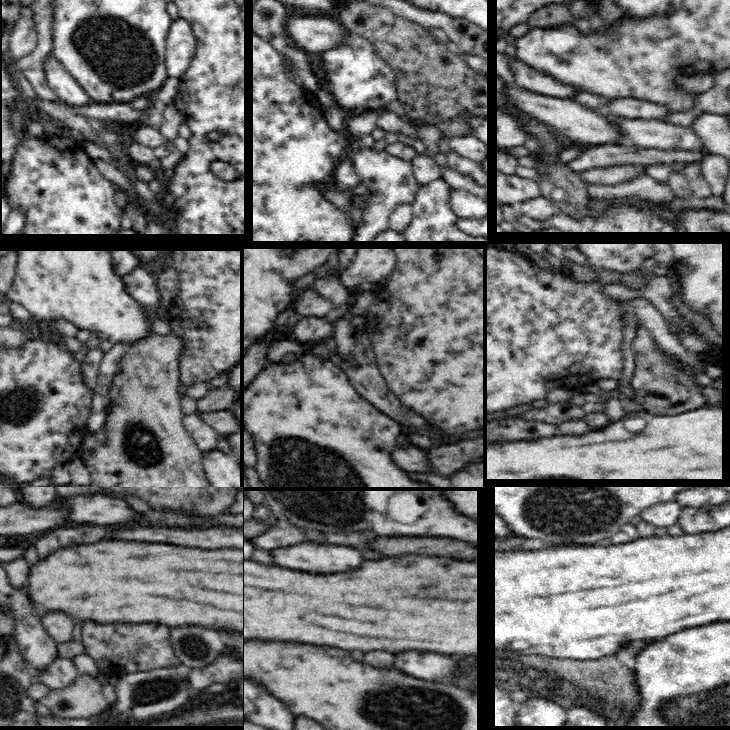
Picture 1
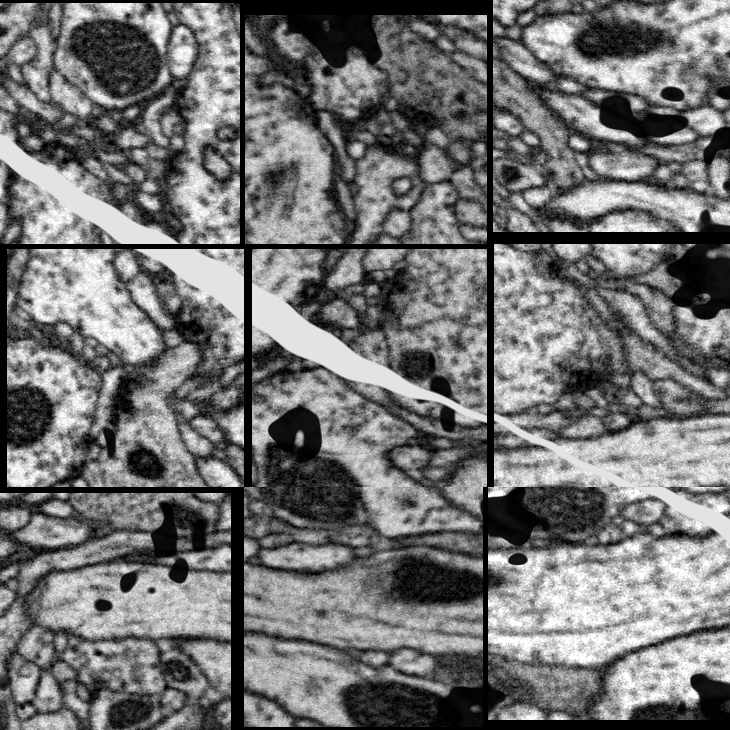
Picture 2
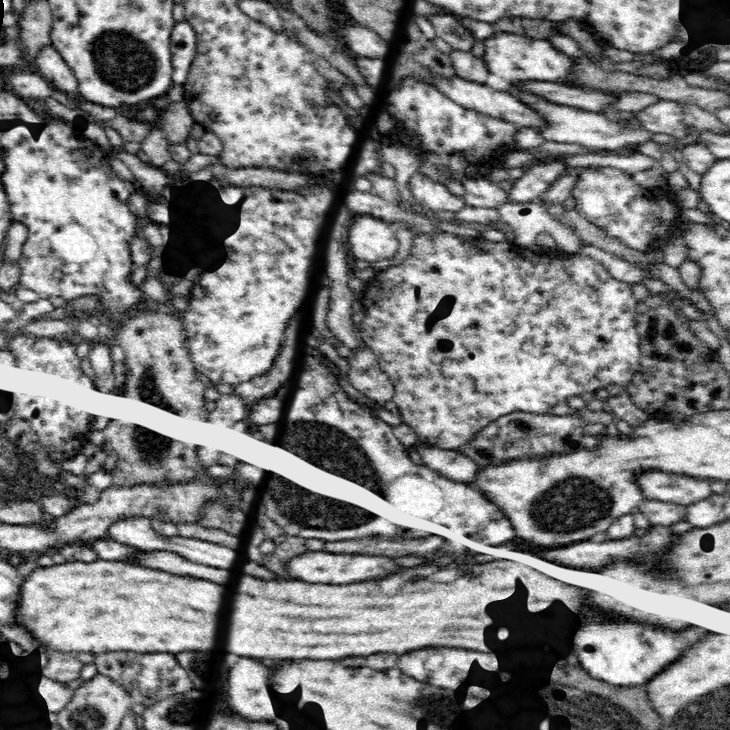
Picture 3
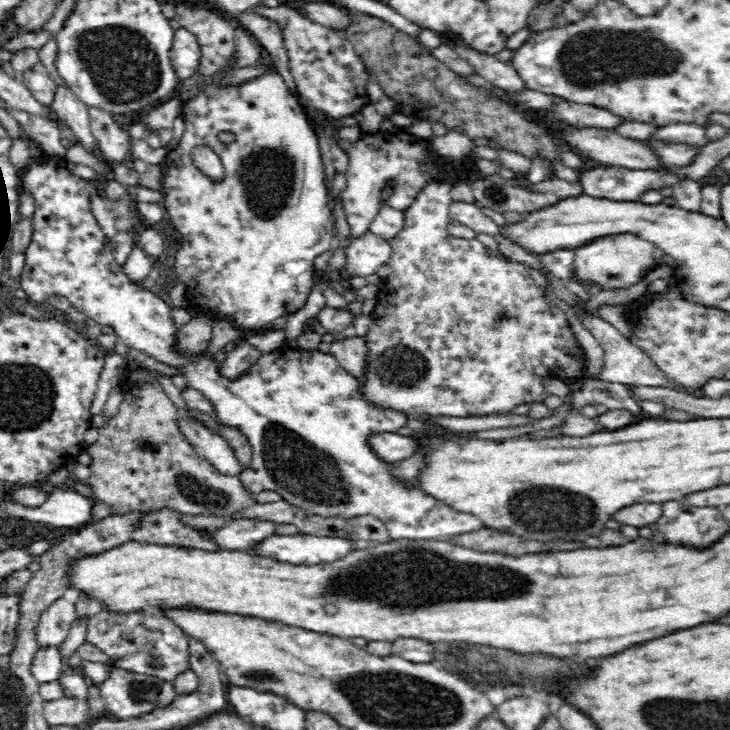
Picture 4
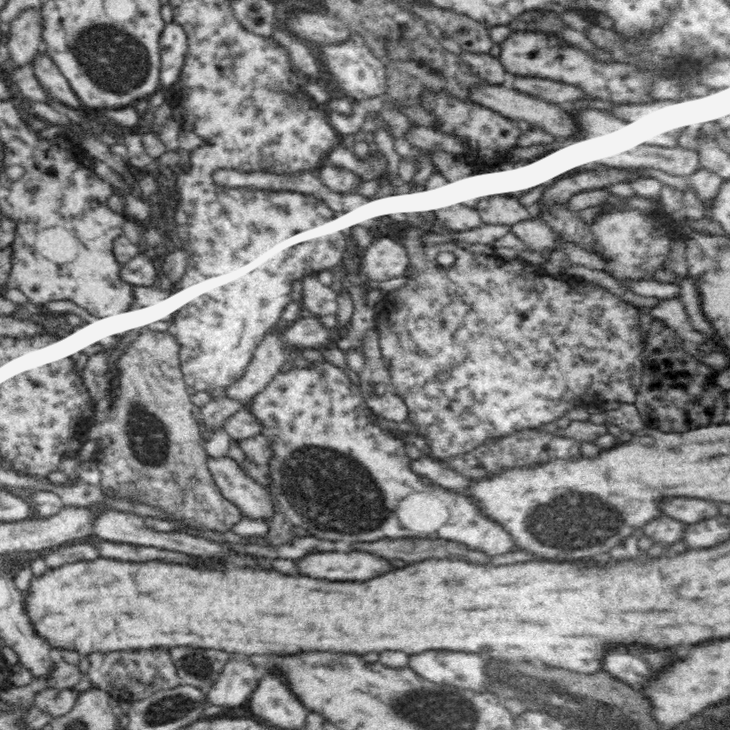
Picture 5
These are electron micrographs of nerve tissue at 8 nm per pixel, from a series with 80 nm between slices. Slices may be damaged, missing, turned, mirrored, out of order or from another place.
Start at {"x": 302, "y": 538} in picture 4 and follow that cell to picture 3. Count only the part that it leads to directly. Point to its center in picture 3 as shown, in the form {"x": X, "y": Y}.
{"x": 320, "y": 567}

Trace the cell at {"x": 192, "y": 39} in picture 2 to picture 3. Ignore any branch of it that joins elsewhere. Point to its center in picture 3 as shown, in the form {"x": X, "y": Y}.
{"x": 183, "y": 40}

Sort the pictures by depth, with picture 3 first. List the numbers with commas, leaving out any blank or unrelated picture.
3, 5, 1, 2, 4

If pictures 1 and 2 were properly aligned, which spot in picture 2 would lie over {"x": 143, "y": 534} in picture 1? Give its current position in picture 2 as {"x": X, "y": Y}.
{"x": 124, "y": 558}

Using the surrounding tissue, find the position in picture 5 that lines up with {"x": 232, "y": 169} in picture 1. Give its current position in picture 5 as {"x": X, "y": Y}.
{"x": 228, "y": 174}

